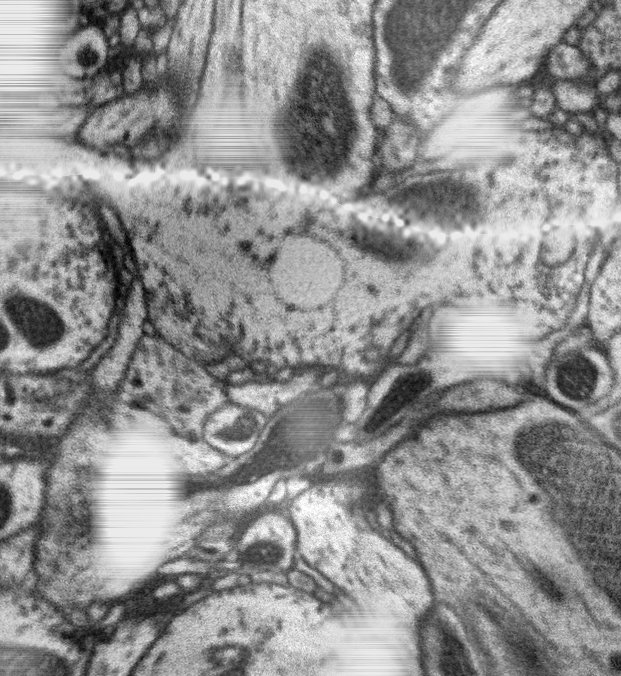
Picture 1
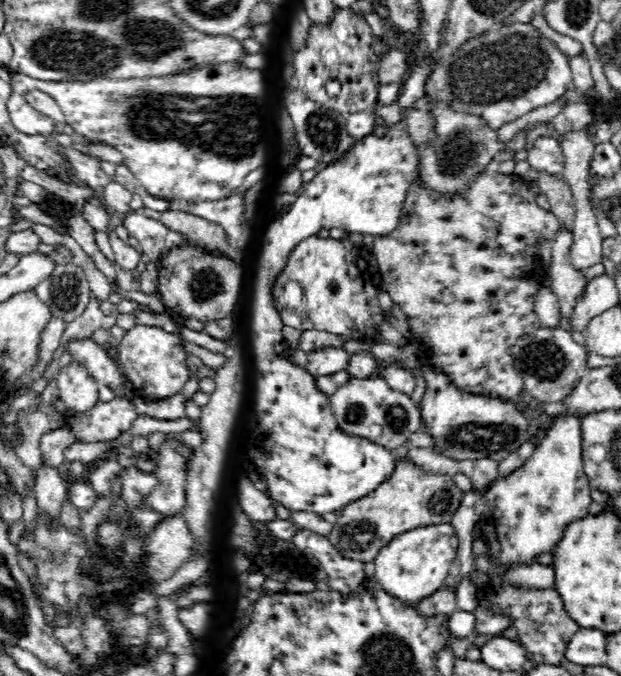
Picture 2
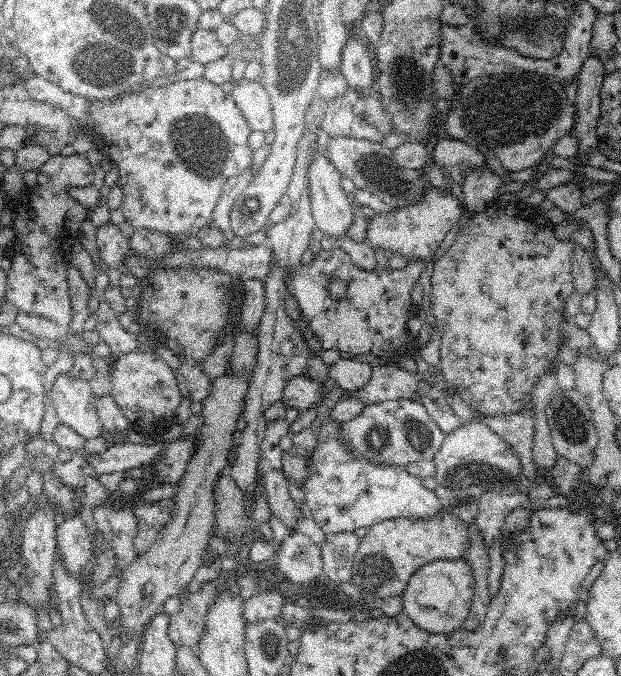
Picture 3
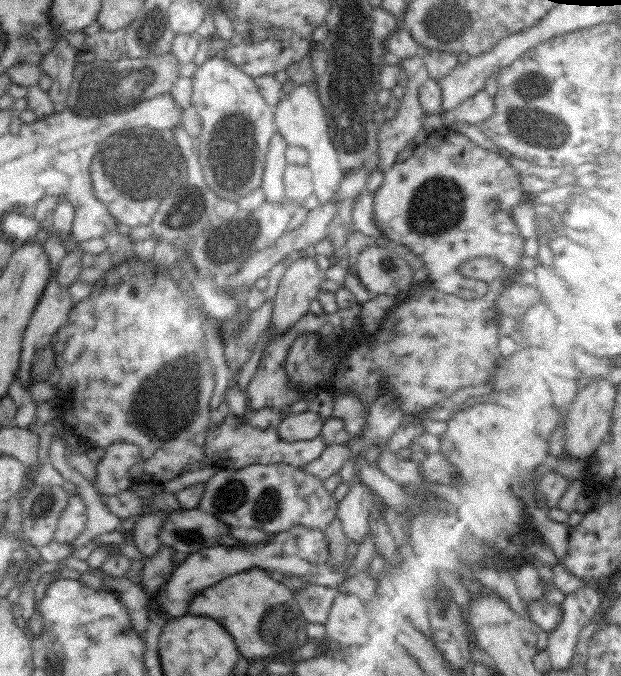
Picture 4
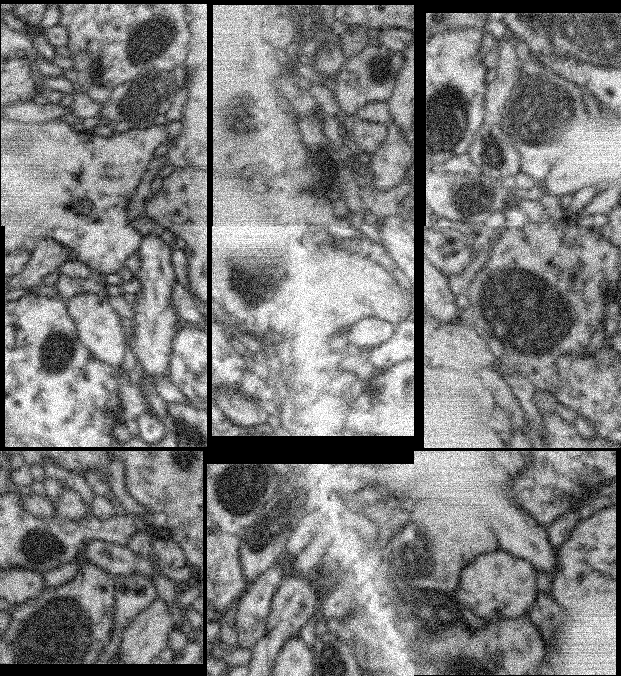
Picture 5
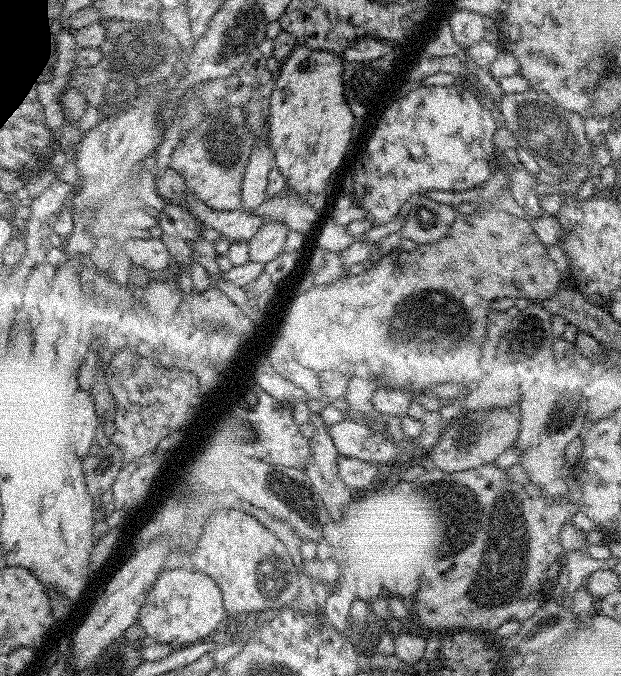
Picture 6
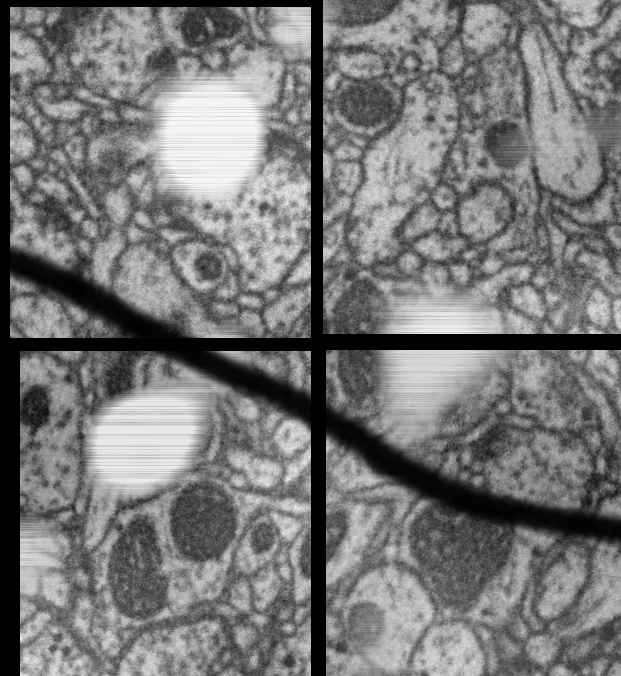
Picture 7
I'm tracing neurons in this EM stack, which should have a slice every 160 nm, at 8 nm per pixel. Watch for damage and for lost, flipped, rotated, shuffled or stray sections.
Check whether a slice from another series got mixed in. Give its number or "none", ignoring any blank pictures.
1

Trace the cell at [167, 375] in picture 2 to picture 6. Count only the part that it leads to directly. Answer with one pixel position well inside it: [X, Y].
[499, 392]

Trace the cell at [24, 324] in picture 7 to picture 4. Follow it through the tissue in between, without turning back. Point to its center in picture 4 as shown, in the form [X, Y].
[590, 418]

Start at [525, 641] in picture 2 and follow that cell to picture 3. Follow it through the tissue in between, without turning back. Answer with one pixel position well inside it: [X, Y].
[582, 645]

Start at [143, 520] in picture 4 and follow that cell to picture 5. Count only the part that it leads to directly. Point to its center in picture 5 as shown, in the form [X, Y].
[504, 398]

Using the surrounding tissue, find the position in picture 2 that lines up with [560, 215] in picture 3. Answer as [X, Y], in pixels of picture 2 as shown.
[545, 180]

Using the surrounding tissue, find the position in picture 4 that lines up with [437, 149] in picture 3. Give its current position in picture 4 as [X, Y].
[207, 197]

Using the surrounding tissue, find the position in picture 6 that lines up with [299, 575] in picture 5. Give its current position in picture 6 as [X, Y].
[374, 615]

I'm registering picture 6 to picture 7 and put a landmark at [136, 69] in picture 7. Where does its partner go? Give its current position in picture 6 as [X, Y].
[523, 33]

